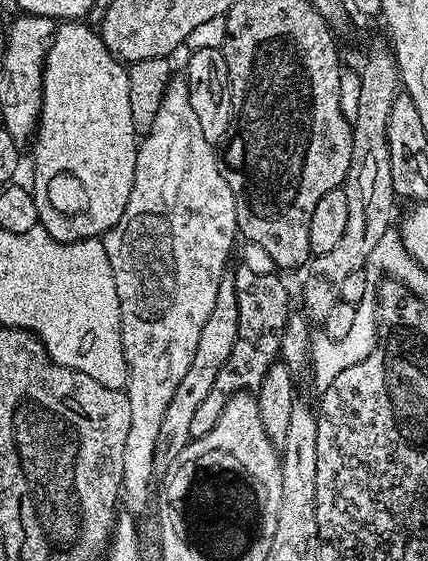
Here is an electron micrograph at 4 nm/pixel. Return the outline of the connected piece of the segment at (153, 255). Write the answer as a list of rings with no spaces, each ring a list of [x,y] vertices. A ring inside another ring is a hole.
[[[174,75],[163,94],[163,106],[159,108],[155,122],[140,141],[135,182],[131,186],[131,198],[127,198],[127,210],[123,210],[123,218],[119,218],[103,237],[107,262],[111,262],[111,274],[119,294],[121,341],[127,362],[127,382],[123,391],[127,402],[131,402],[131,431],[127,434],[127,446],[123,446],[121,491],[124,507],[134,514],[141,514],[153,500],[159,426],[179,381],[187,375],[187,370],[191,370],[199,333],[215,307],[215,294],[219,294],[219,282],[227,270],[225,262],[233,248],[233,239],[238,236],[235,198],[231,186],[225,181],[218,149],[203,138],[184,75]]]

